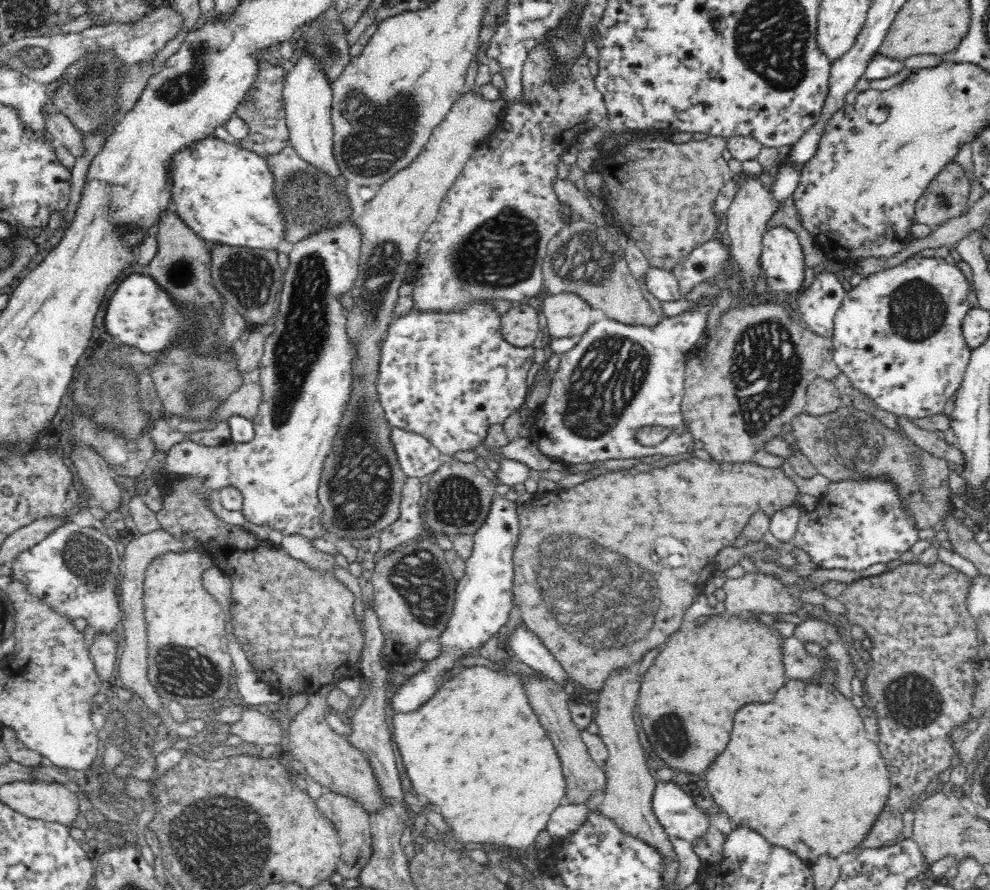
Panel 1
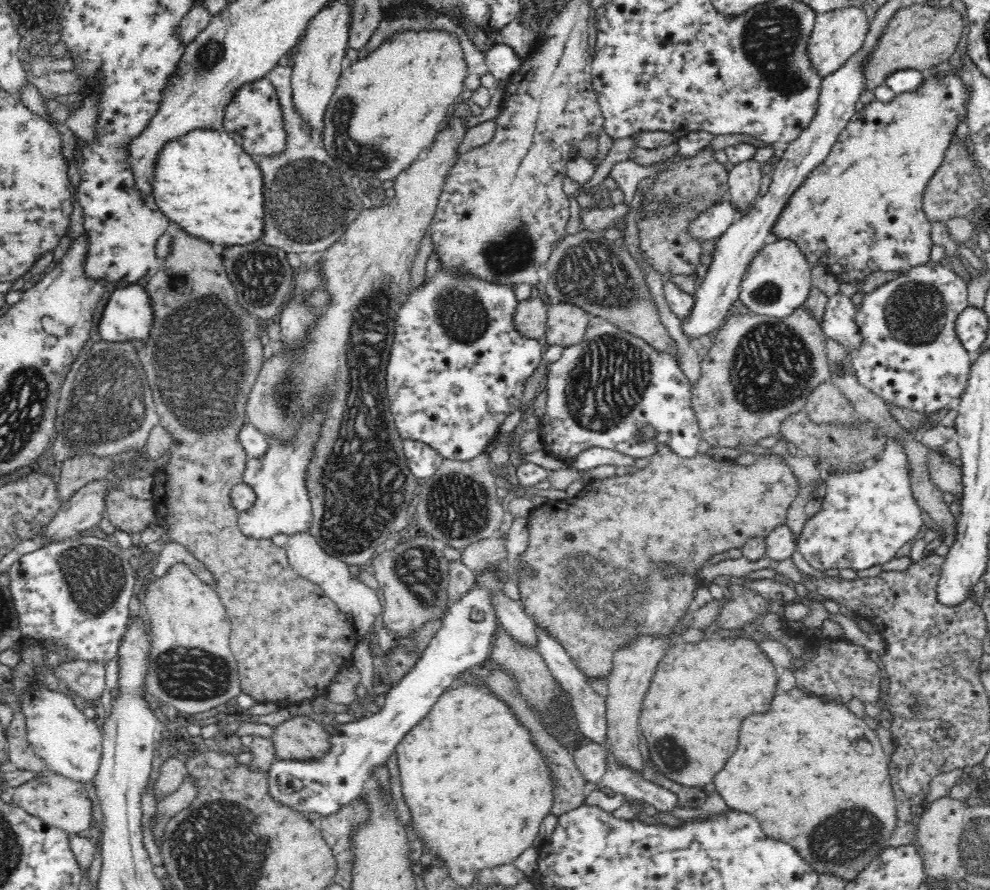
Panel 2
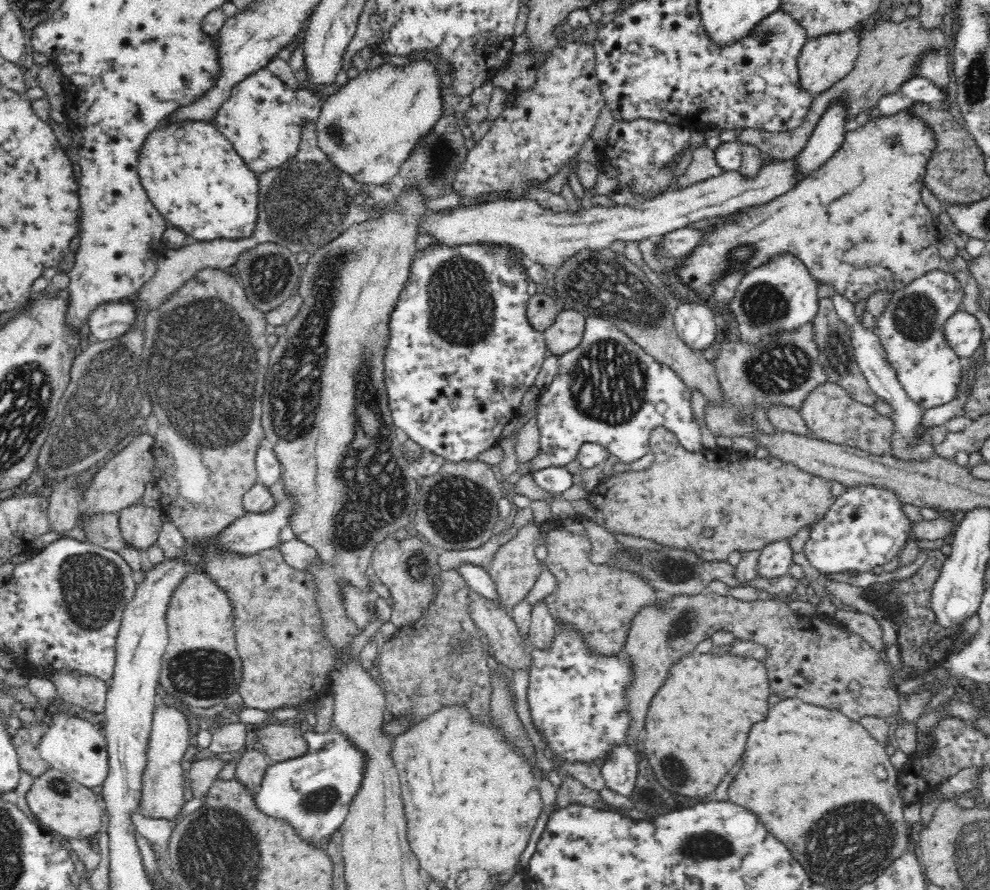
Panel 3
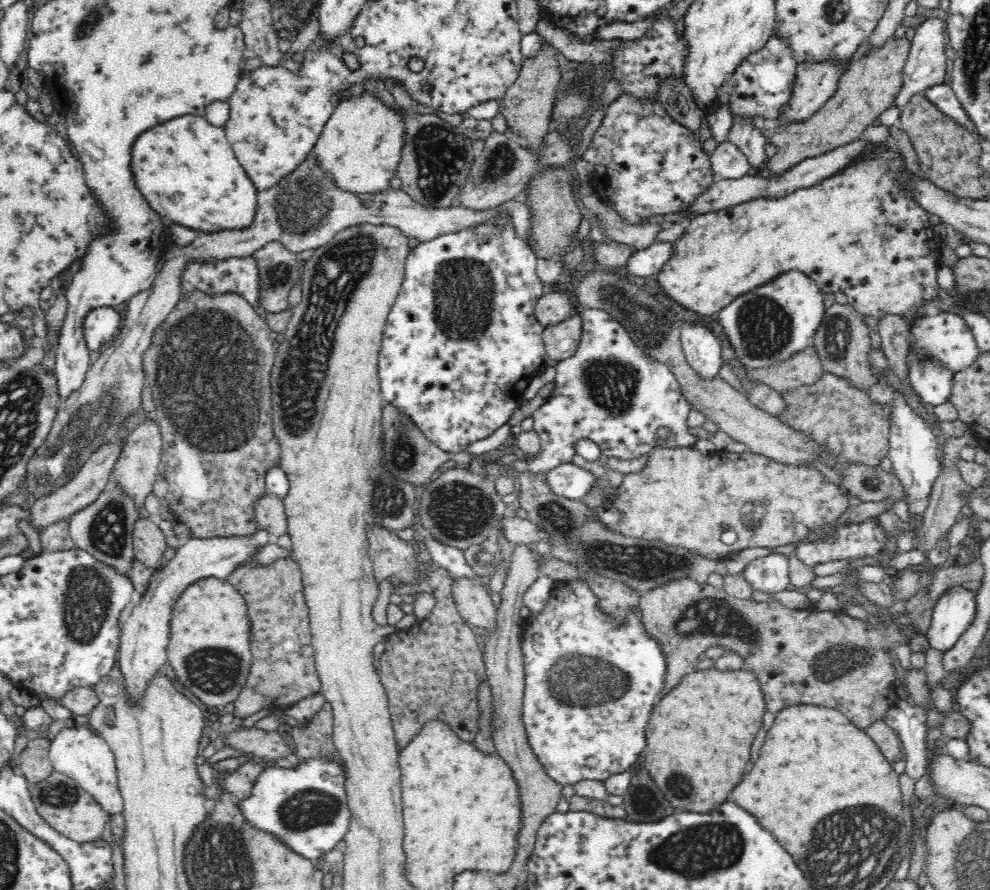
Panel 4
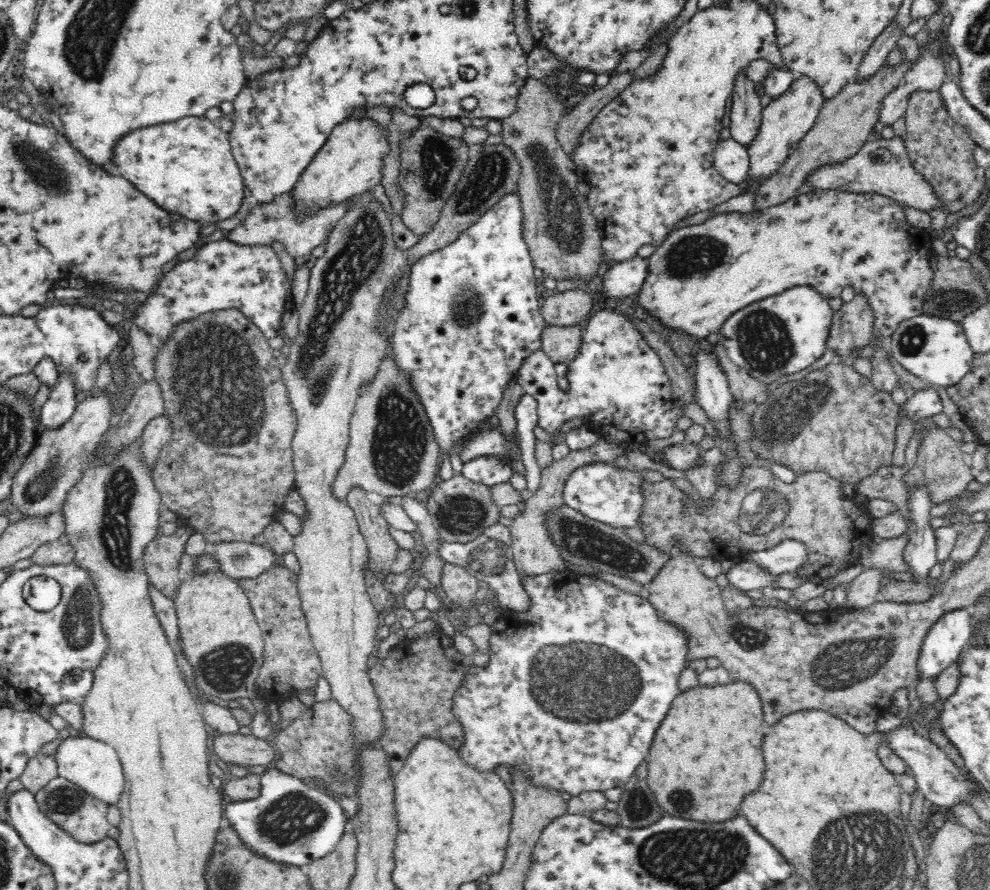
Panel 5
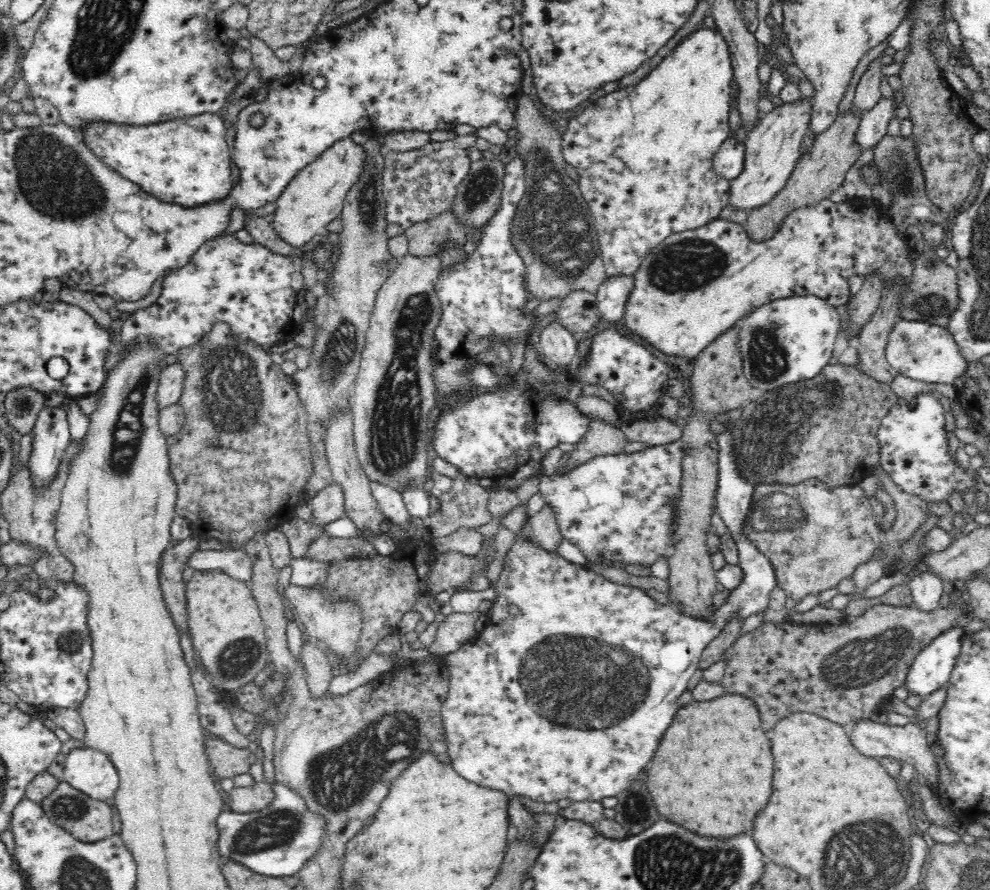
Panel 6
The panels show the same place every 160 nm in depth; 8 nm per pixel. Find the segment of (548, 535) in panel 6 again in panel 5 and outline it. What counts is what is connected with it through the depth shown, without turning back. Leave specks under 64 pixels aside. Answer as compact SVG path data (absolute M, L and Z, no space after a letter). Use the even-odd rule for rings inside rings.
M598 440L592 448L588 450L572 450L562 459L554 460L550 466L542 469L540 472L540 488L536 490L531 498L526 500L524 511L518 514L512 521L508 523L511 531L511 551L513 552L515 571L522 578L536 578L536 576L544 576L548 572L563 572L567 570L567 563L564 562L552 544L548 531L544 526L545 512L553 509L563 502L563 488L571 472L574 472L581 466L596 464L613 463L618 456L622 456L622 448L616 446L614 442L608 440Z

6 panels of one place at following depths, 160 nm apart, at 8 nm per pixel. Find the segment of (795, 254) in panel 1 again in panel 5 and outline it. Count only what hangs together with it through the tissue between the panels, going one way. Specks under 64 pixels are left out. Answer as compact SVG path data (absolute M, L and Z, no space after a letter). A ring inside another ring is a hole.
M796 285L784 289L780 294L761 298L734 311L719 326L719 329L712 336L712 340L727 350L728 356L734 364L742 367L758 381L770 384L782 376L800 372L824 354L826 337L829 333L828 327L834 314L828 305L828 299L814 287Z

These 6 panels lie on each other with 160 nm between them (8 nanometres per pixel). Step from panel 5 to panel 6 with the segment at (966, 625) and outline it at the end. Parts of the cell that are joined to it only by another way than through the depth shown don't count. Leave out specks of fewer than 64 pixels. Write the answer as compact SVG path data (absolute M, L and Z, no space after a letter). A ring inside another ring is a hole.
M948 627L920 650L908 669L905 686L910 694L926 697L949 681L961 652L964 628Z

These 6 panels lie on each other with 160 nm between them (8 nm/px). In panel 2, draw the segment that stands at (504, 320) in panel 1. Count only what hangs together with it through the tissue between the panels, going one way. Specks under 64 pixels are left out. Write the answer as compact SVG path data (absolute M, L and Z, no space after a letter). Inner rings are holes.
M538 297L518 301L513 314L513 325L524 338L542 341L547 321L546 304Z

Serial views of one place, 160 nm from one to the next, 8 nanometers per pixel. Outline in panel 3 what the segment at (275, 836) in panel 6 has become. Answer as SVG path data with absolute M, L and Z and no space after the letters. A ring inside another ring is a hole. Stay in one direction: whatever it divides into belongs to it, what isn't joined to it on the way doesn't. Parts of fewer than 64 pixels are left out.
M334 729L322 733L306 732L305 737L310 750L296 758L270 763L262 782L254 791L254 798L264 813L286 819L298 829L298 833L306 838L306 841L317 843L320 846L324 840L330 838L334 831L341 828L349 812L350 804L360 792L368 763L366 762L368 753L364 749L360 750L360 747L344 732Z

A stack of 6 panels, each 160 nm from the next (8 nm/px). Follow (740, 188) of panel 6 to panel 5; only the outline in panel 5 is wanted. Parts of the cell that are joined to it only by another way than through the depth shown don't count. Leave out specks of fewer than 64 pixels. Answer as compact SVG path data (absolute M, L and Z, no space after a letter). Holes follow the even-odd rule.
M801 74L797 75L792 86L780 98L763 107L760 133L752 147L748 149L751 167L749 179L762 182L782 166L794 143L804 138L806 132L809 132L817 122L825 102L821 86L810 75Z

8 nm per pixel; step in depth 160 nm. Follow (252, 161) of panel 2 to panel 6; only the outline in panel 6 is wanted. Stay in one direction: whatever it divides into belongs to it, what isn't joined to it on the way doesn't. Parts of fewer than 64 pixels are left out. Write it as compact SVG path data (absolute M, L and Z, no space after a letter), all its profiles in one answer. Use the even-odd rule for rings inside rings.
M222 113L202 114L156 126L92 125L84 143L112 170L136 182L154 198L196 209L196 206L225 201L236 184L232 180L231 149L226 142L222 117Z

